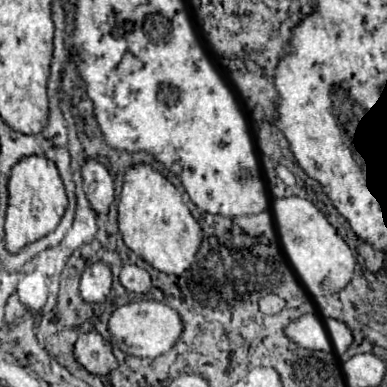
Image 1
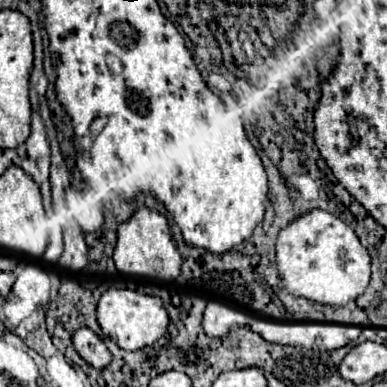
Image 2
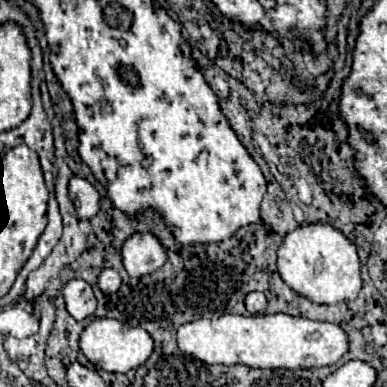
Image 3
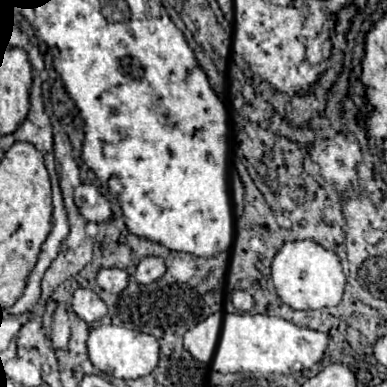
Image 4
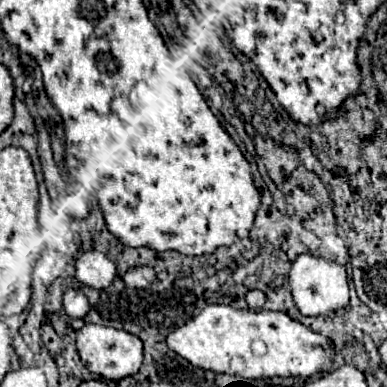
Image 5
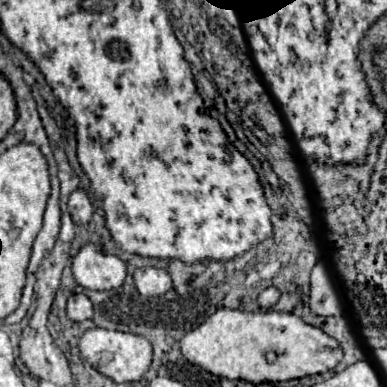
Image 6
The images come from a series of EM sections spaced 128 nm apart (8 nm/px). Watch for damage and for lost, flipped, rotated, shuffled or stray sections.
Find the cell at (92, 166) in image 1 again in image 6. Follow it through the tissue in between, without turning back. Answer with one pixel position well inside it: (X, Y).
(81, 208)

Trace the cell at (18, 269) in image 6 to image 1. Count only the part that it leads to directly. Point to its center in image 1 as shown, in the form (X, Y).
(37, 191)

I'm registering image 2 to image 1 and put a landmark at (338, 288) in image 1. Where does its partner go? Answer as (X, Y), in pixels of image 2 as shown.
(356, 286)

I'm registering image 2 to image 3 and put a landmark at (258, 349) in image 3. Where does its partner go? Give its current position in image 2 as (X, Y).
(266, 331)

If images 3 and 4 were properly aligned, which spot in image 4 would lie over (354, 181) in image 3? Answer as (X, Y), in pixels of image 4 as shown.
(345, 180)

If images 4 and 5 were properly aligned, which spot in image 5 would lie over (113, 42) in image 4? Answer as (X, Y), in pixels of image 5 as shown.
(99, 45)

